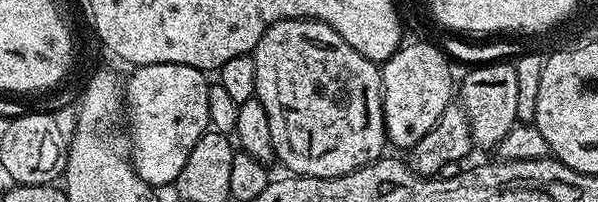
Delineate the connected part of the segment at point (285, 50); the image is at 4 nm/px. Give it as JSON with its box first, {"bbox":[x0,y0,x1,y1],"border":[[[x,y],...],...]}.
{"bbox":[252,19,388,177],"border":[[[285,19],[274,23],[260,37],[260,41],[254,46],[252,52],[254,64],[256,65],[256,89],[255,96],[264,105],[264,113],[268,113],[268,129],[272,129],[272,145],[277,162],[283,163],[287,172],[296,175],[307,175],[308,177],[340,177],[344,173],[352,173],[369,163],[375,163],[377,159],[383,158],[387,150],[388,140],[386,137],[386,126],[384,125],[384,109],[382,108],[382,73],[379,64],[373,63],[368,57],[356,53],[336,29],[328,25],[318,23],[314,19]]]}

